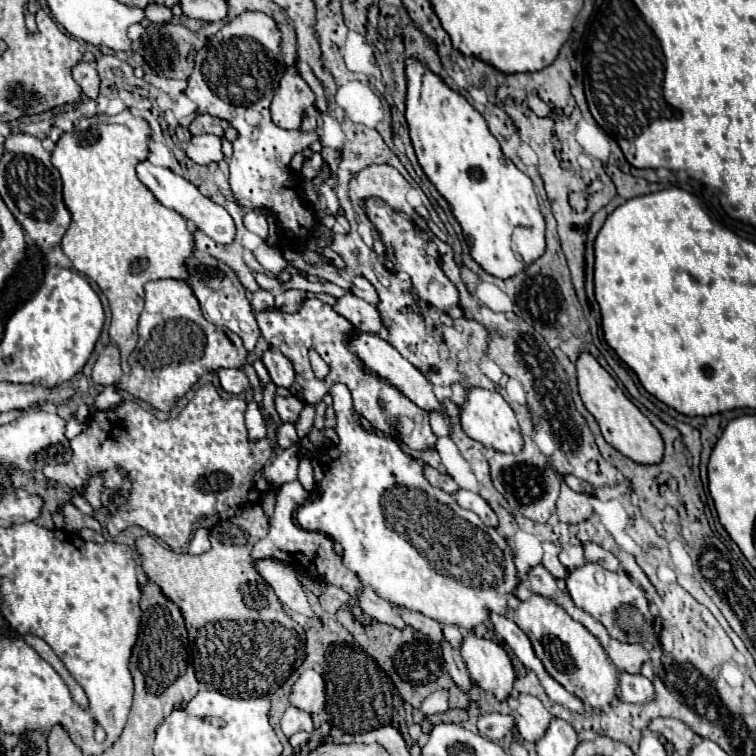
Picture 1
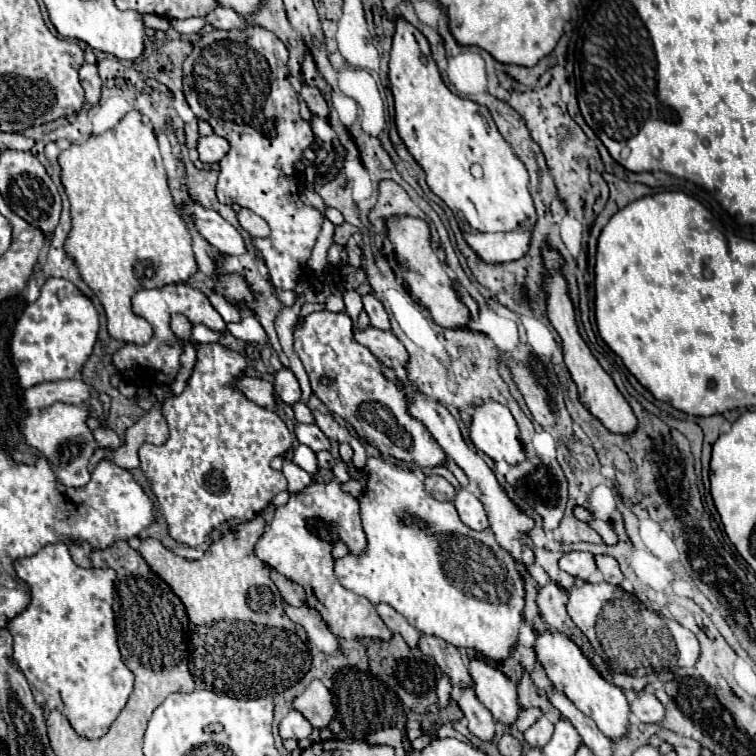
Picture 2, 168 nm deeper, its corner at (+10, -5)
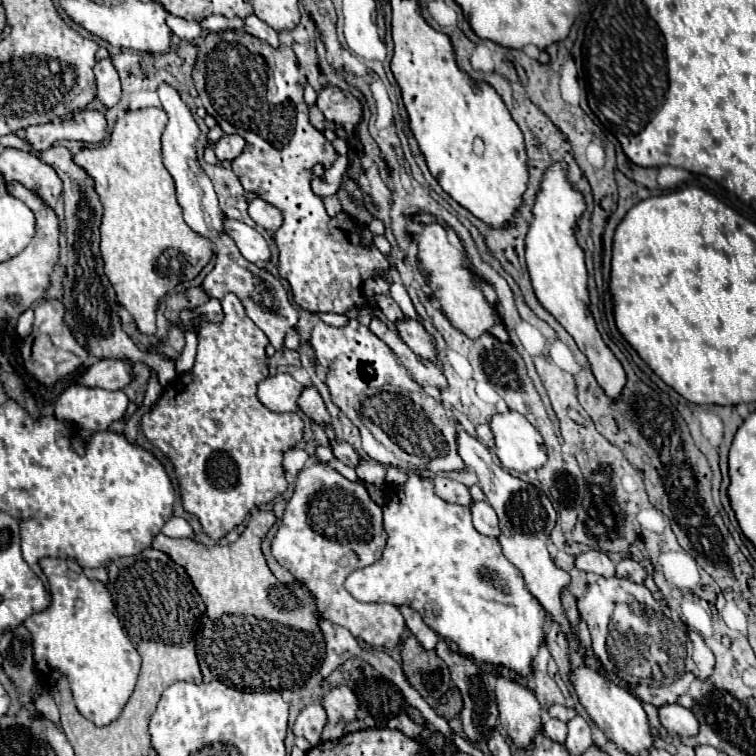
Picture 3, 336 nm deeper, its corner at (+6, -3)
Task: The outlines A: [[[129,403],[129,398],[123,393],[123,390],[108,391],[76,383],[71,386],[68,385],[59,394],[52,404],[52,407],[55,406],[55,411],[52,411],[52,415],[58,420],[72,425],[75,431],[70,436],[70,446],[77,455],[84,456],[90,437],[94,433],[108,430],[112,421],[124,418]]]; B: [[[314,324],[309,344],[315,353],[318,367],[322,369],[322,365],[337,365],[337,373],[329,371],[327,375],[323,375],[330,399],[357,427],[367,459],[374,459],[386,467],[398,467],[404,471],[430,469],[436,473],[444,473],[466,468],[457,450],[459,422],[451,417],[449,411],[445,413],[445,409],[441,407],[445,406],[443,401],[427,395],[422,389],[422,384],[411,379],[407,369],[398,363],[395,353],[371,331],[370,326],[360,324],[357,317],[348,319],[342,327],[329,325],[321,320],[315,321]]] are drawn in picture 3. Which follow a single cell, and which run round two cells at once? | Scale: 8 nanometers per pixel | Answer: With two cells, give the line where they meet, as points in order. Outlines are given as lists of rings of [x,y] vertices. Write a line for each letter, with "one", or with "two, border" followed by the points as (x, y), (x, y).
A: one
B: one

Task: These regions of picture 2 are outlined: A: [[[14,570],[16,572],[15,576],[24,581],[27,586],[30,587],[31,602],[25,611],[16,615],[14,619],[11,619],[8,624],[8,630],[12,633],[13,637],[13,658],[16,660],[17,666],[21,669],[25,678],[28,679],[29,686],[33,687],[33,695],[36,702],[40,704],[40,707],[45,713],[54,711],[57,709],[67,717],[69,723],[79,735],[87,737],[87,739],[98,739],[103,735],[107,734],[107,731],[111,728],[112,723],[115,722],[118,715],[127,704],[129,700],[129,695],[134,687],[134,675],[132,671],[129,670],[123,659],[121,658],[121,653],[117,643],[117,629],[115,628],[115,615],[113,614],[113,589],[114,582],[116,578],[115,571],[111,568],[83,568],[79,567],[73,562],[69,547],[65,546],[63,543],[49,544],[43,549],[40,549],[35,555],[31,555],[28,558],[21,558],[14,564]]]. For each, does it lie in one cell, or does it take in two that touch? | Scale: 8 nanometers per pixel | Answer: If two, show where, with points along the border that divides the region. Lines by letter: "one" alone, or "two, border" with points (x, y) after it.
A: one

